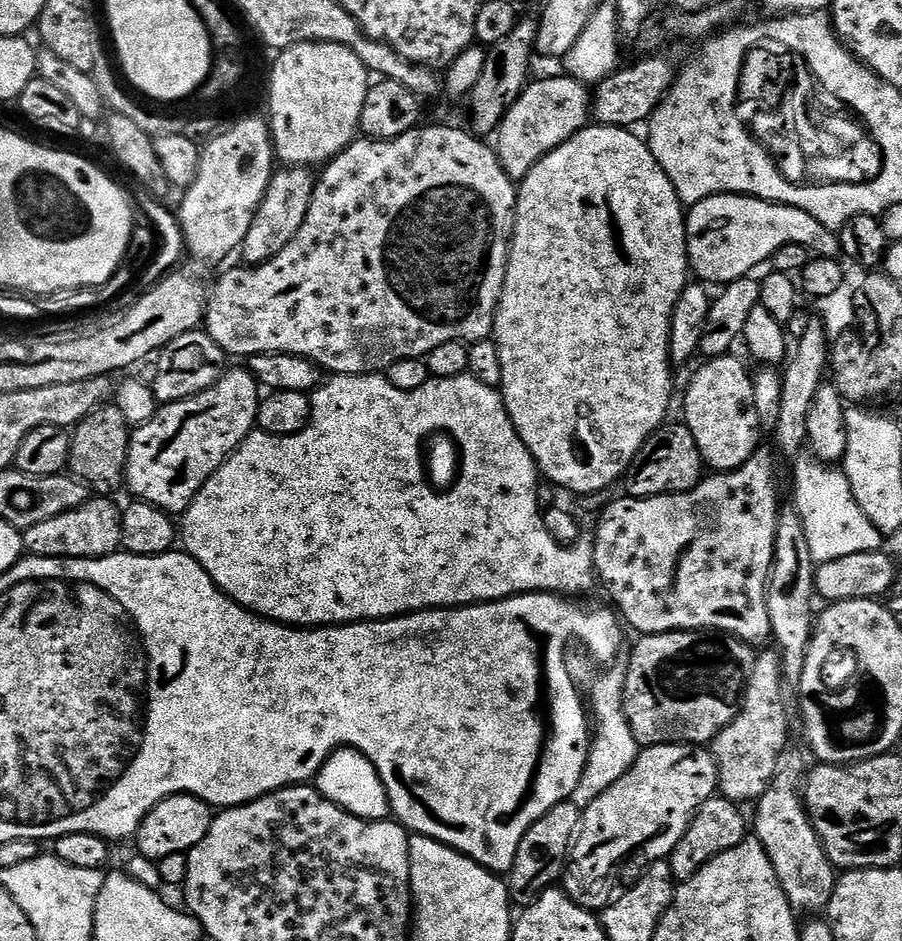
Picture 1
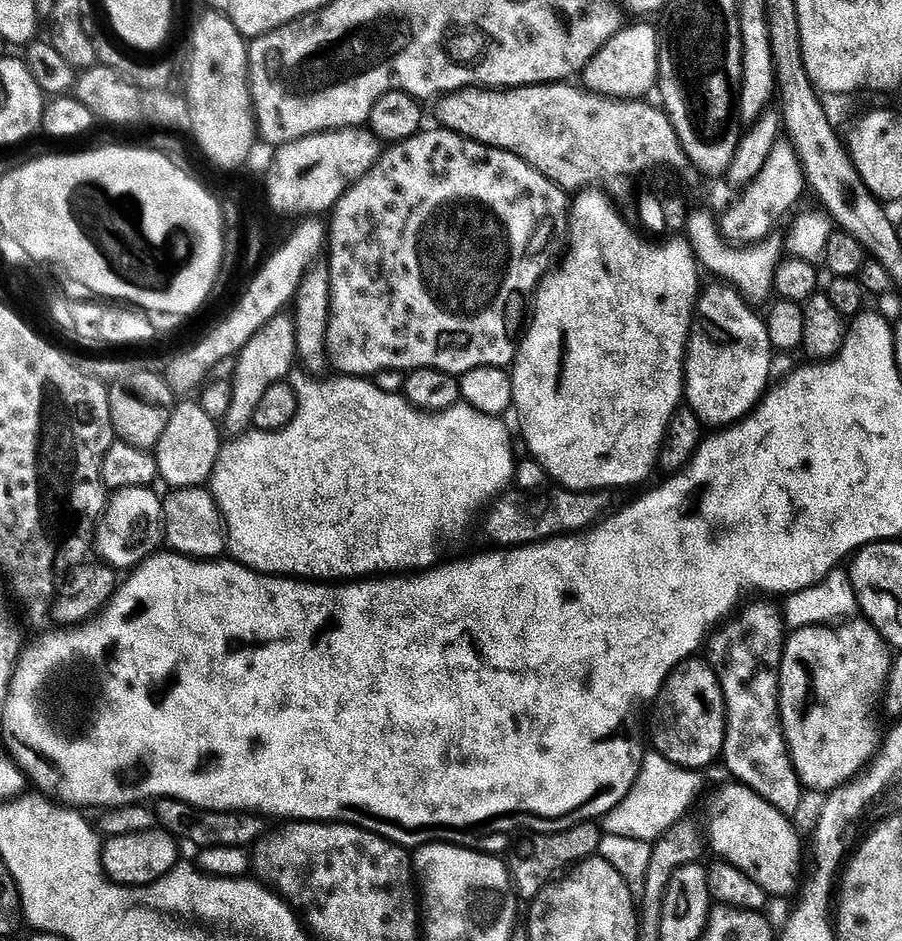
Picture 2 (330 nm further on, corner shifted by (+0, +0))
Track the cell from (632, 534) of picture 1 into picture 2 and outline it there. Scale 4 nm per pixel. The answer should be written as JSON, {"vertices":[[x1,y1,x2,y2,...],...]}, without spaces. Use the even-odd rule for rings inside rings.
{"vertices":[[762,604,748,611,740,622,734,623,725,636,713,639,711,663,720,679,722,694,726,702,726,738,722,753,722,764,728,767,733,781,754,789,760,797,770,802,779,812,792,818,802,804,804,787,792,765,784,727,780,721,780,663,784,657,786,625,779,607]]}

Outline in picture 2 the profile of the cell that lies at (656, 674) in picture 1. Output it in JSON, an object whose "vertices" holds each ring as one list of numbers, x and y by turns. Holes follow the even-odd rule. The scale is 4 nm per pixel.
{"vertices":[[693,658,676,667,657,694,651,712,651,747,670,758,670,762,683,768,705,770,721,759,726,738,726,702,711,663,703,664,700,658]]}

